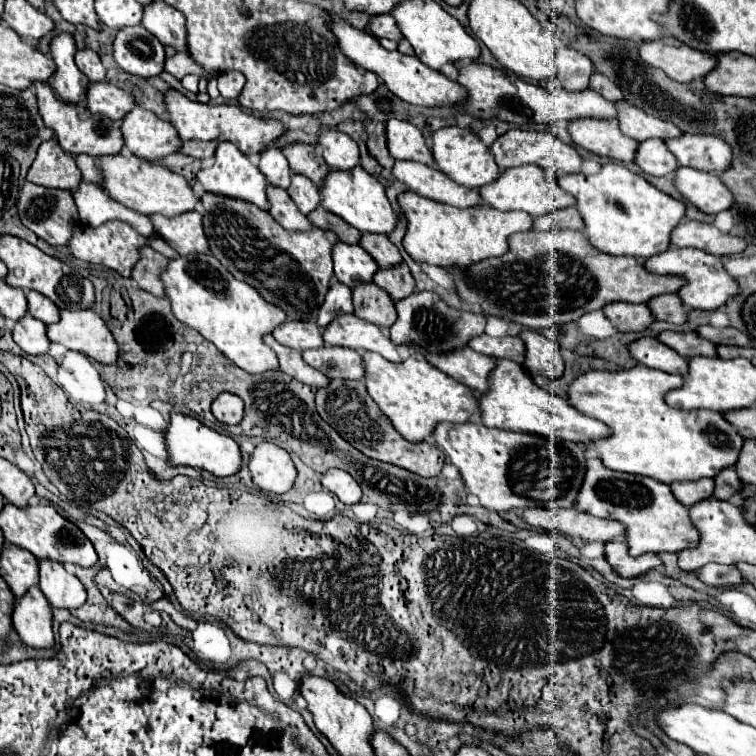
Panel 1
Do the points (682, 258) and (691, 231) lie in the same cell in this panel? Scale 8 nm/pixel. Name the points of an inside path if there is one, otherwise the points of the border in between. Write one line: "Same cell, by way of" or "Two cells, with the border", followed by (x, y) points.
Two cells, with the border (670, 246), (700, 249), (701, 251), (706, 251), (707, 253), (711, 253), (711, 255), (718, 255), (722, 258)

